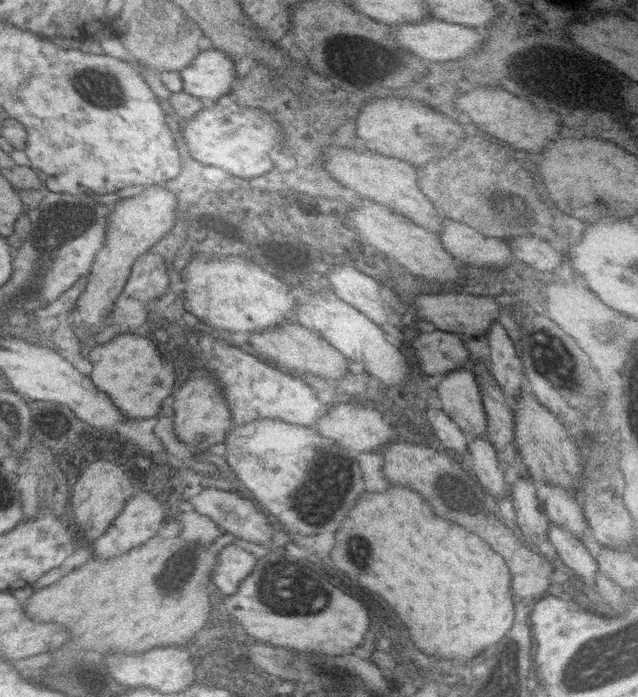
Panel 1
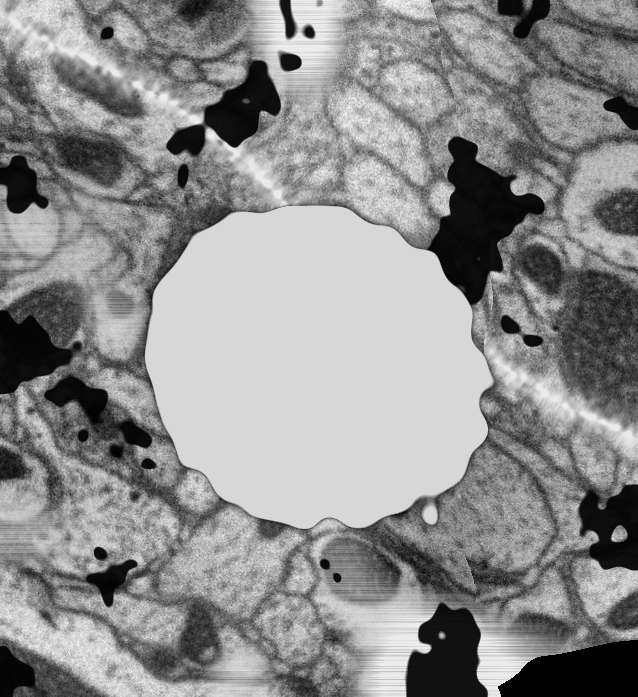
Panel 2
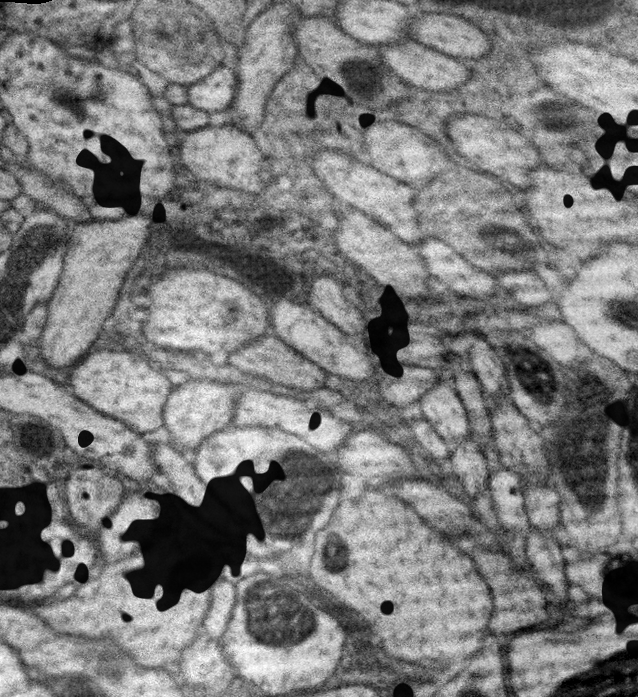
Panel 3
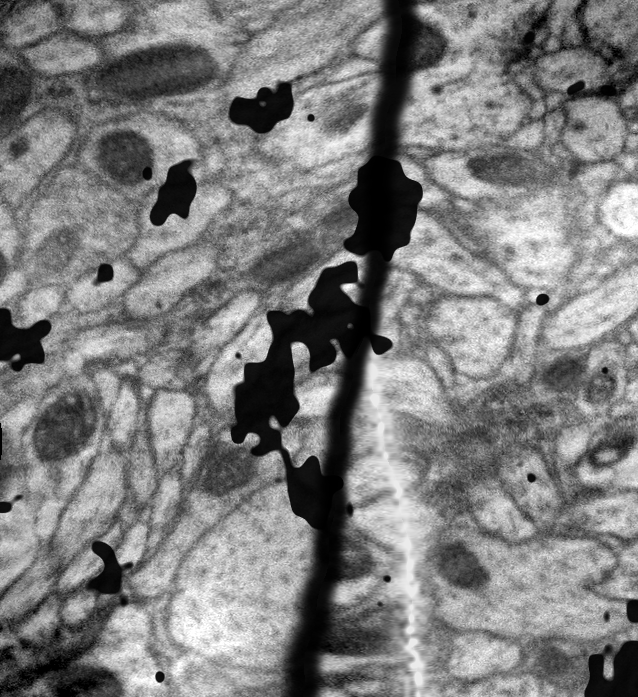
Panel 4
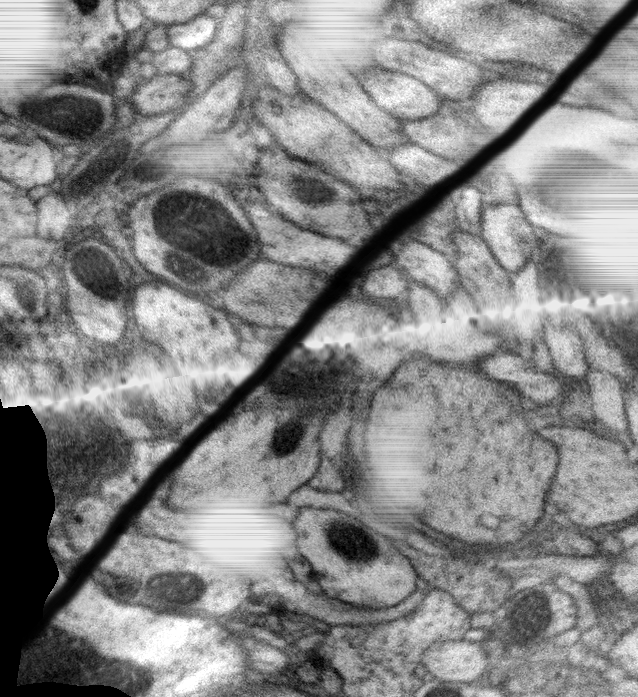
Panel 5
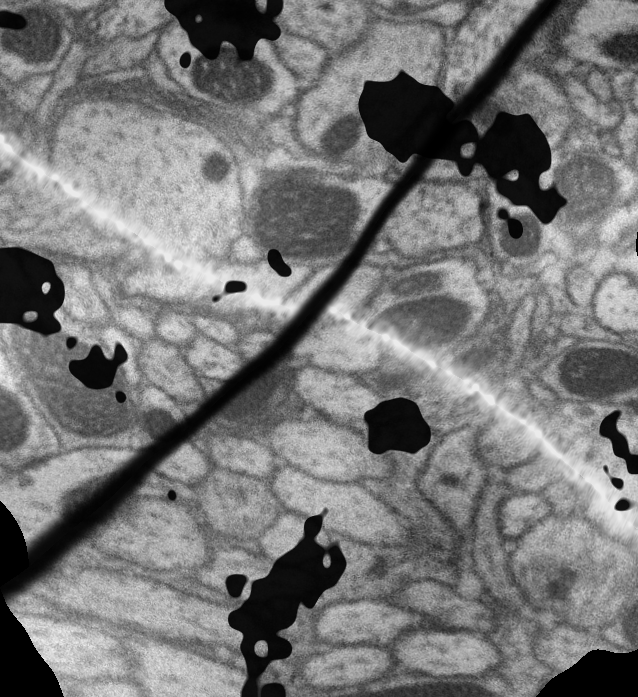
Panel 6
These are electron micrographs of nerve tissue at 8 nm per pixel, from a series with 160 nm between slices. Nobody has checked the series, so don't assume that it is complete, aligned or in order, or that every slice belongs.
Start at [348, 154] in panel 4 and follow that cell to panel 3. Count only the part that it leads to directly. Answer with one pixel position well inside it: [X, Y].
[225, 156]

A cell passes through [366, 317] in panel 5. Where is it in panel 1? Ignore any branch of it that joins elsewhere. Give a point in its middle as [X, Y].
[200, 418]

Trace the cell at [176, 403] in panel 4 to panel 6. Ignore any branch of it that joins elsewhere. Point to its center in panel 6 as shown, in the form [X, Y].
[211, 358]

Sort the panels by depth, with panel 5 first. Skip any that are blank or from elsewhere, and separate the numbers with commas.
5, 6, 2, 3, 1, 4

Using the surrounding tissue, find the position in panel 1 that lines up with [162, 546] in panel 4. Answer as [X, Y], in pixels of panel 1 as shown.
[507, 541]

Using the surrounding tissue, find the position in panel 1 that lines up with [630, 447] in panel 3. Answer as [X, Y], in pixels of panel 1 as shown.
[633, 404]

